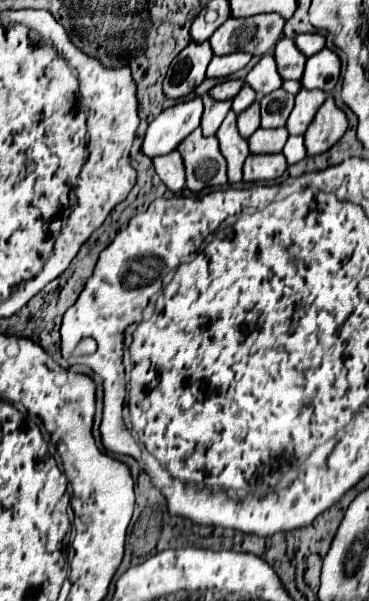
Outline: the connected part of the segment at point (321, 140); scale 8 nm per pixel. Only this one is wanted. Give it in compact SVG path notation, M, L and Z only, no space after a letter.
M329 93L321 109L317 111L317 117L311 121L309 129L305 131L307 153L309 155L325 153L341 139L347 127L349 127L347 115L335 105L333 93Z

